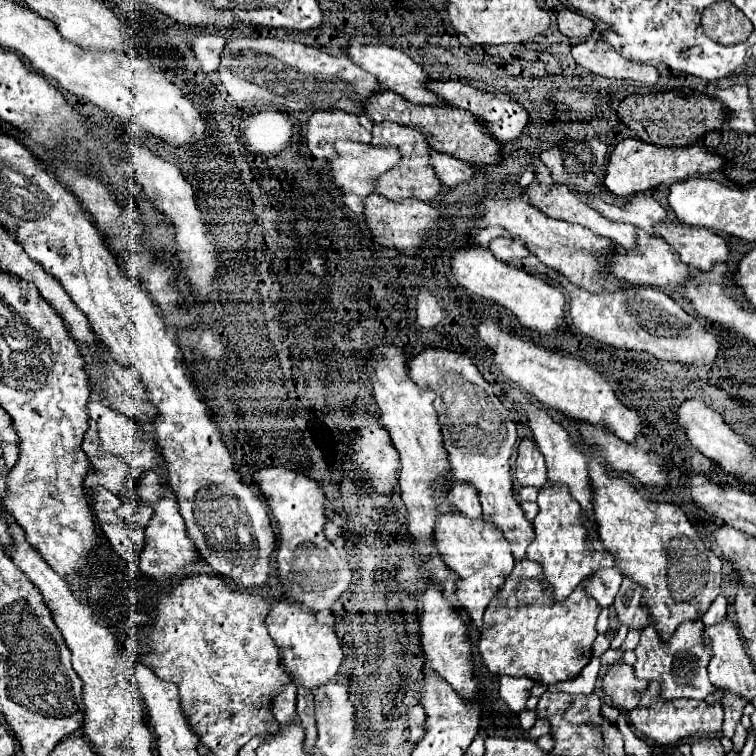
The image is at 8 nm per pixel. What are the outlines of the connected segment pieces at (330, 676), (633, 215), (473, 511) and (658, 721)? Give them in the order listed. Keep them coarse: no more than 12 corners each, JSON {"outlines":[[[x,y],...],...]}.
{"outlines":[[[271,602],[267,628],[295,686],[335,680],[333,628],[295,602]],[[597,196],[585,202],[617,222],[629,222],[653,234],[667,218],[665,208],[649,196],[631,196],[623,206]],[[459,480],[451,482],[453,504],[463,516],[481,516],[477,490]],[[649,682],[631,724],[657,746],[715,736],[723,704],[659,698]]]}

